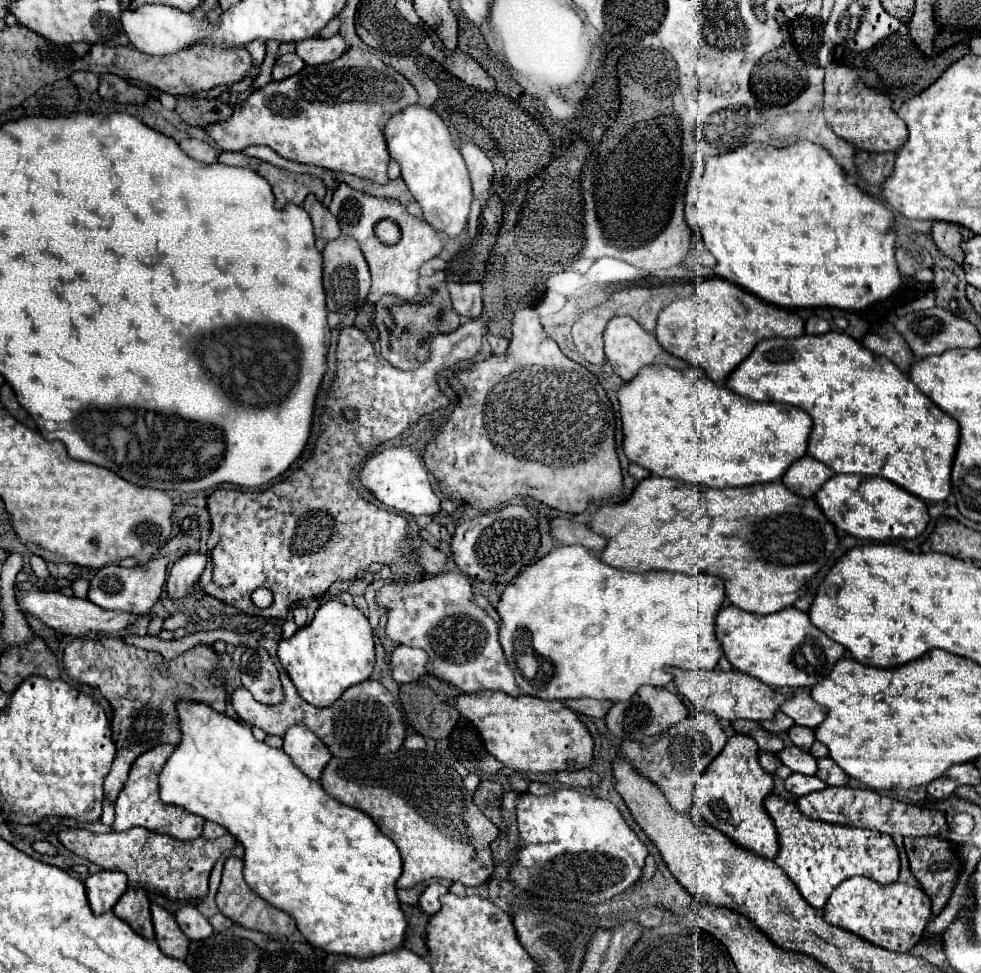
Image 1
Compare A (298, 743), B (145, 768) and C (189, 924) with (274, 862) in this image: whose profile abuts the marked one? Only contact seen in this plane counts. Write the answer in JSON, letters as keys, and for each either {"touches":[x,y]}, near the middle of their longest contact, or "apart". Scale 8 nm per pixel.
{"A":{"touches":[297,766]},"B":{"touches":[168,802]},"C":"apart"}

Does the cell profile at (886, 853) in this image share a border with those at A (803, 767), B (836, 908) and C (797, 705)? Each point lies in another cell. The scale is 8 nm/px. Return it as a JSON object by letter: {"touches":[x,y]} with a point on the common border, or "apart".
{"A":"apart","B":{"touches":[854,876]},"C":"apart"}

